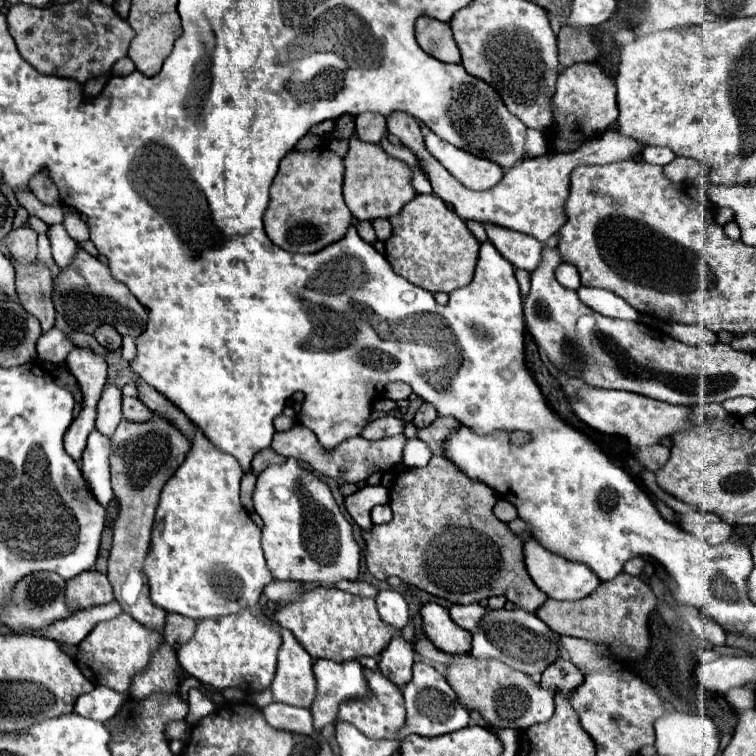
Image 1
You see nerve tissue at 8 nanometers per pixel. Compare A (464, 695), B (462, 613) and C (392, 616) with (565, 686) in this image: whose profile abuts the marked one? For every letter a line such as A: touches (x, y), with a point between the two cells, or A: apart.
A: touches (545, 687)
B: apart
C: apart

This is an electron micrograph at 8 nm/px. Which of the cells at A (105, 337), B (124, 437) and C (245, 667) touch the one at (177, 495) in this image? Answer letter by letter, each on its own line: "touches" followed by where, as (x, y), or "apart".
A: apart
B: touches (150, 535)
C: touches (232, 613)

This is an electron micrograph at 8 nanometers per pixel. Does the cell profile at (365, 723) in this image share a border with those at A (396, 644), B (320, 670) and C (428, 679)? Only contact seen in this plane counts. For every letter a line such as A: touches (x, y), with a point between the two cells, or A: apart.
A: touches (389, 679)
B: touches (354, 698)
C: touches (405, 713)

